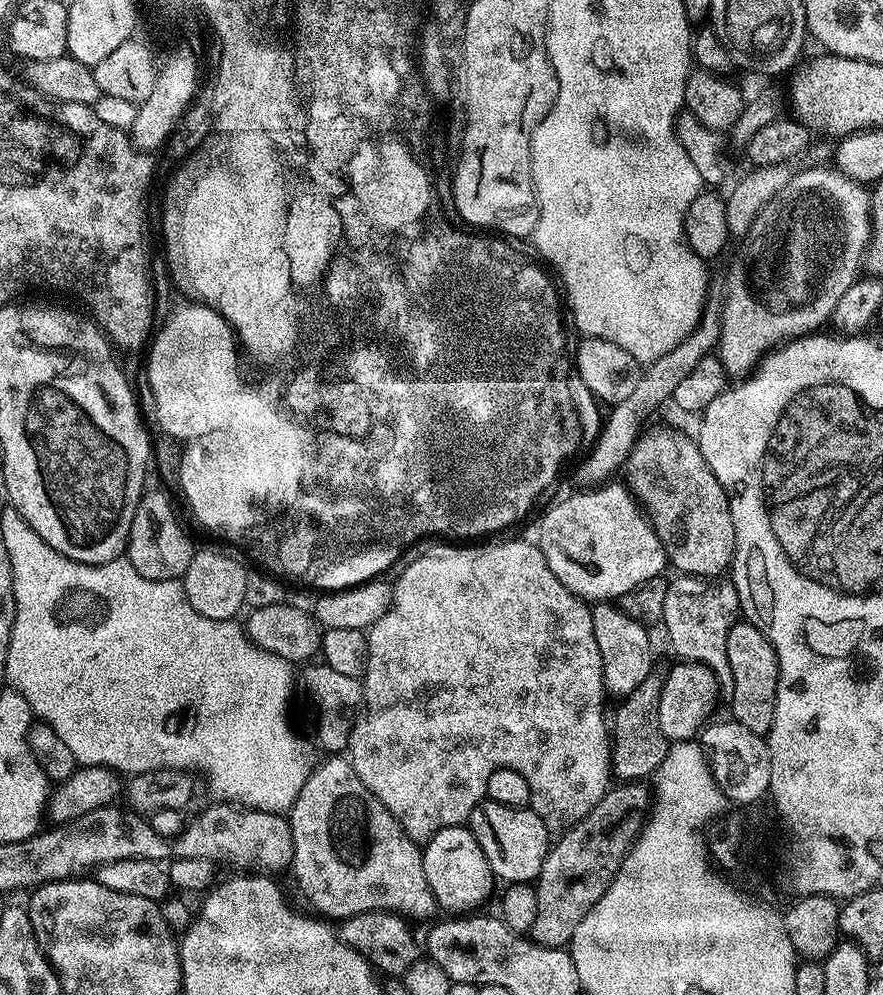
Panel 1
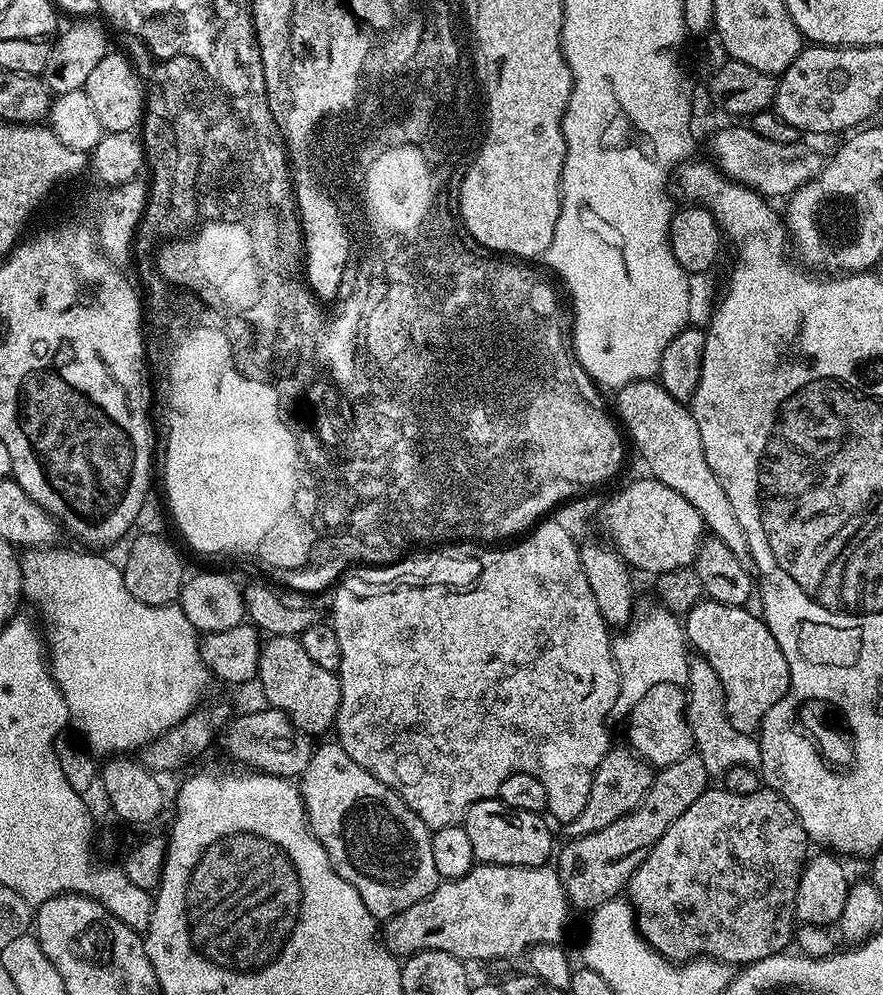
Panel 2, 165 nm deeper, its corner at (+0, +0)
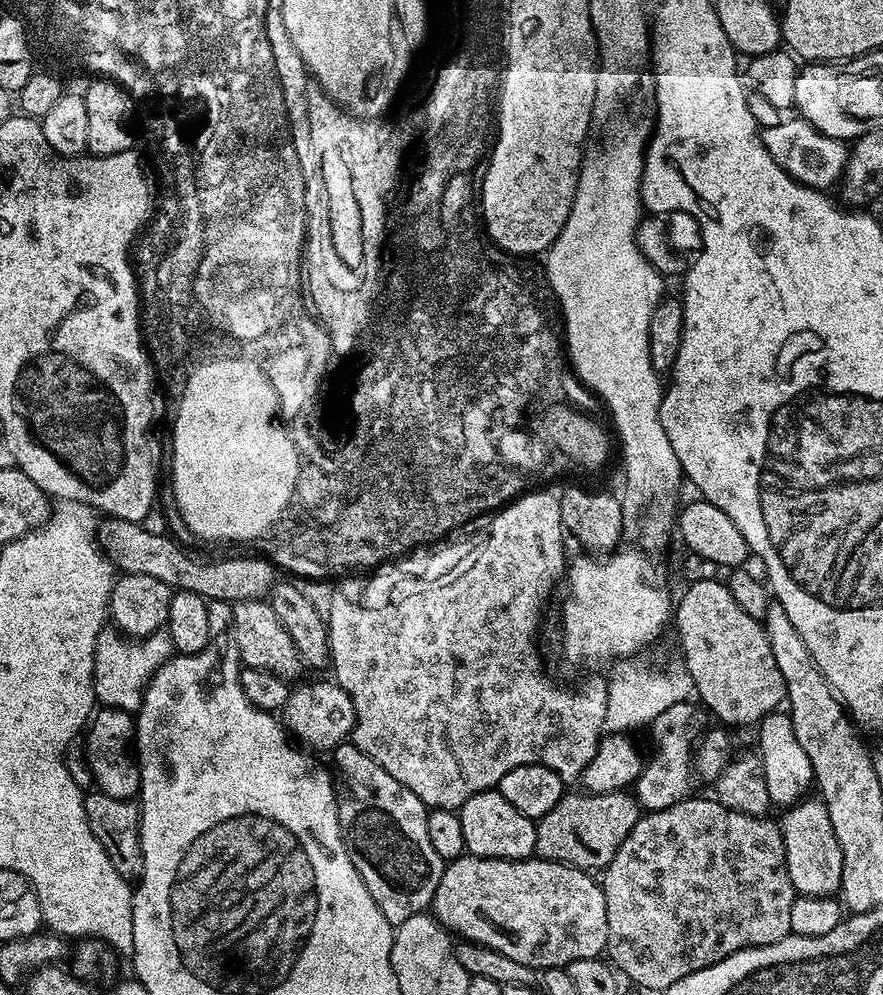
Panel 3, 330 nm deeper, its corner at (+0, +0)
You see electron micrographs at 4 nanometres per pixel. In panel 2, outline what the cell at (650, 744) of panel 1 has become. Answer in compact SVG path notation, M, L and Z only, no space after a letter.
M627 746L609 747L594 774L594 782L590 786L590 798L586 798L586 806L578 818L566 825L569 837L585 836L594 830L602 830L602 826L610 826L610 822L618 822L626 814L643 804L646 794L652 789L654 769L651 764L644 763L631 748Z

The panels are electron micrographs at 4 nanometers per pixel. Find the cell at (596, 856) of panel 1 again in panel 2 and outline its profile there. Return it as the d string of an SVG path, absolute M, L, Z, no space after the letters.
M689 754L655 773L652 789L646 794L646 798L639 808L618 818L618 822L610 822L610 826L602 826L602 830L594 830L585 836L569 839L567 841L569 844L561 852L559 849L554 860L554 867L556 873L560 875L560 881L564 887L564 893L568 896L569 905L573 909L594 910L599 904L606 903L607 900L617 899L627 889L628 879L632 877L634 870L638 870L638 866L658 842L658 838L662 838L662 834L666 834L670 822L674 822L674 818L678 818L678 814L685 812L689 806L694 806L694 802L698 802L698 798L709 786L710 777L702 758L695 754Z

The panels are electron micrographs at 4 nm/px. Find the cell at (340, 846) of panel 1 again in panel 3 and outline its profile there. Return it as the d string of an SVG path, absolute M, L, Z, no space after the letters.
M339 744L331 756L336 763L334 783L340 830L354 870L362 874L370 898L378 902L378 910L393 926L421 915L431 905L446 863L434 850L426 830L429 809L414 790L406 790L374 758L366 758L356 744Z

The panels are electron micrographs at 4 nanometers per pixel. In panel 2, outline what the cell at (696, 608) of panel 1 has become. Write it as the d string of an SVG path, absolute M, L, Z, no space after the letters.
M699 654L688 657L688 682L686 685L688 698L688 725L692 731L692 742L695 755L702 758L709 777L727 777L733 768L751 770L760 767L760 742L755 735L739 732L730 726L730 718L726 714L726 694L722 690L722 682L718 682L718 674L714 674L714 666L706 662Z

